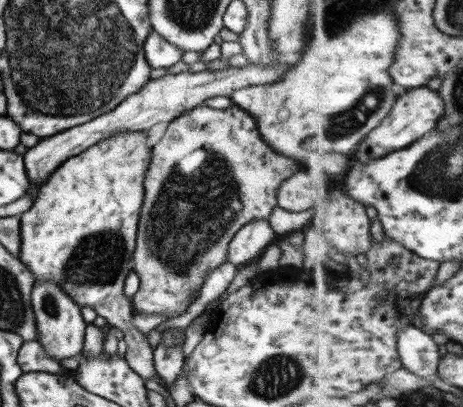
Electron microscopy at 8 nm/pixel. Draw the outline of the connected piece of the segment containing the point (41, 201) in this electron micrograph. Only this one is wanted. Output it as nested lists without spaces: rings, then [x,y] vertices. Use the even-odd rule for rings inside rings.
[[[143,131],[134,132],[119,132],[112,136],[100,139],[96,144],[90,145],[86,150],[83,150],[77,155],[66,159],[52,174],[49,174],[47,181],[39,189],[38,196],[35,198],[31,207],[19,215],[20,221],[20,253],[18,253],[18,260],[25,264],[32,273],[34,283],[38,281],[52,281],[56,283],[79,307],[91,306],[98,316],[105,318],[106,324],[120,330],[123,334],[123,340],[126,343],[126,351],[123,356],[126,364],[143,379],[154,378],[156,375],[153,367],[153,349],[146,341],[146,335],[141,333],[132,324],[132,315],[134,314],[131,299],[125,295],[123,291],[123,280],[131,271],[132,266],[132,252],[134,251],[136,231],[138,224],[138,217],[140,214],[140,207],[143,203],[144,189],[143,178],[145,178],[146,169],[149,167],[151,159],[151,148],[146,146],[146,134]]]

